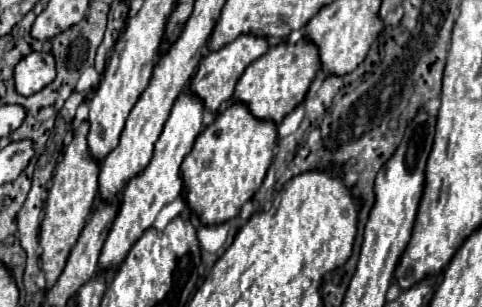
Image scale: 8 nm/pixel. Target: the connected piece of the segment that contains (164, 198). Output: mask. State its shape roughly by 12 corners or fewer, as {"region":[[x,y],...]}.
{"region":[[182,92],[150,164],[122,192],[98,258],[116,270],[180,196],[180,164],[202,130],[202,100]]}

